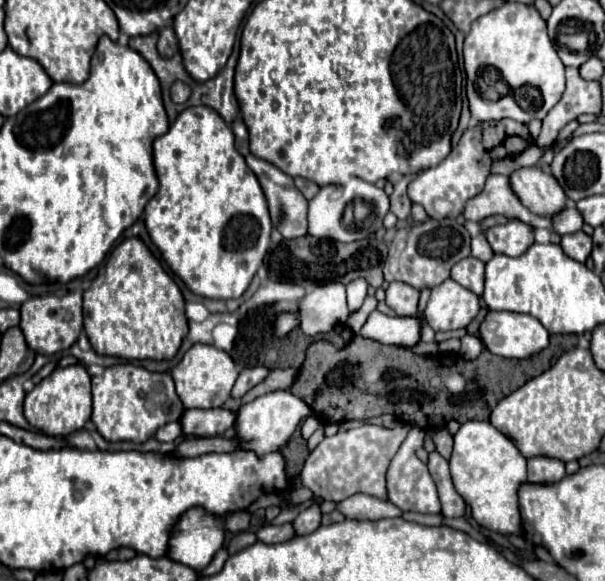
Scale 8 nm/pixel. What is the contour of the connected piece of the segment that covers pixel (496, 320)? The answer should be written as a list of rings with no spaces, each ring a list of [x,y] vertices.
[[[489,311],[479,335],[491,353],[509,359],[525,359],[549,343],[549,331],[535,317],[511,311]]]

